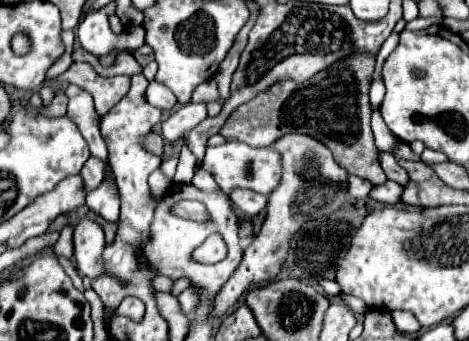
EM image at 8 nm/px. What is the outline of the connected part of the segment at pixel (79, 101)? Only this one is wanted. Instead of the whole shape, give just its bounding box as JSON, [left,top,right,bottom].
[65,85,111,175]

